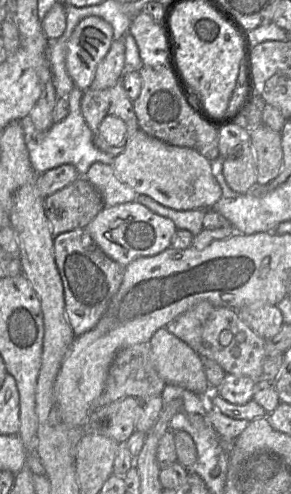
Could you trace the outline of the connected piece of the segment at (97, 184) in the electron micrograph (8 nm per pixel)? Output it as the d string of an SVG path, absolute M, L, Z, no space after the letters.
M95 162L81 177L85 177L98 190L104 206L133 202L137 196L131 187L118 178L112 165Z

